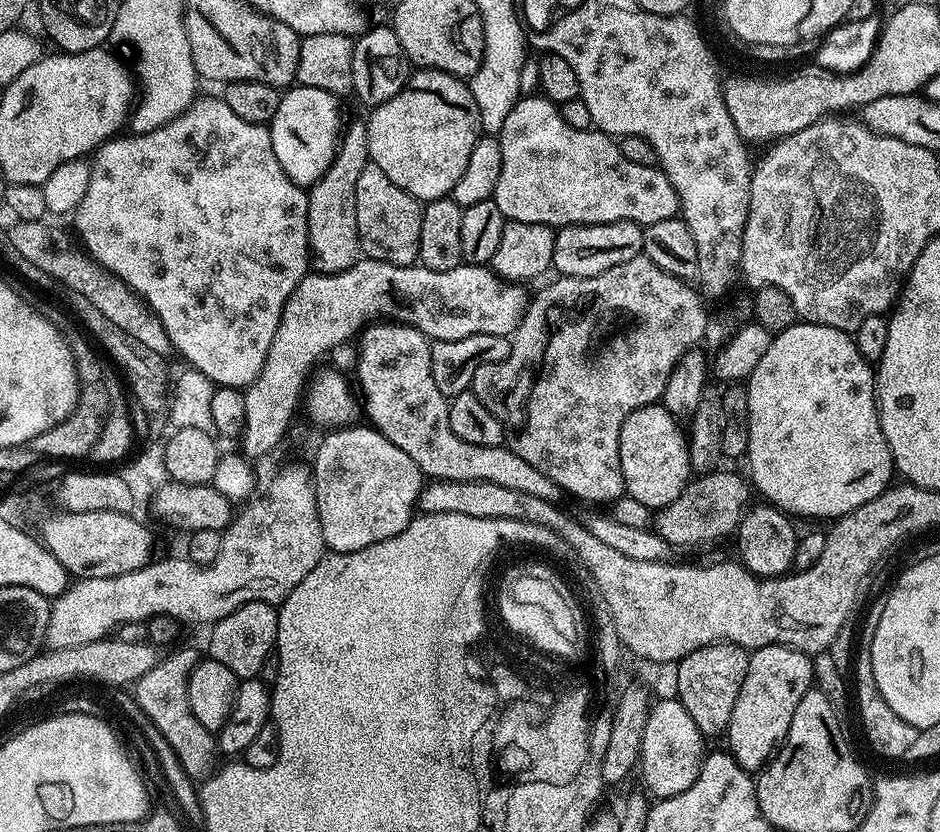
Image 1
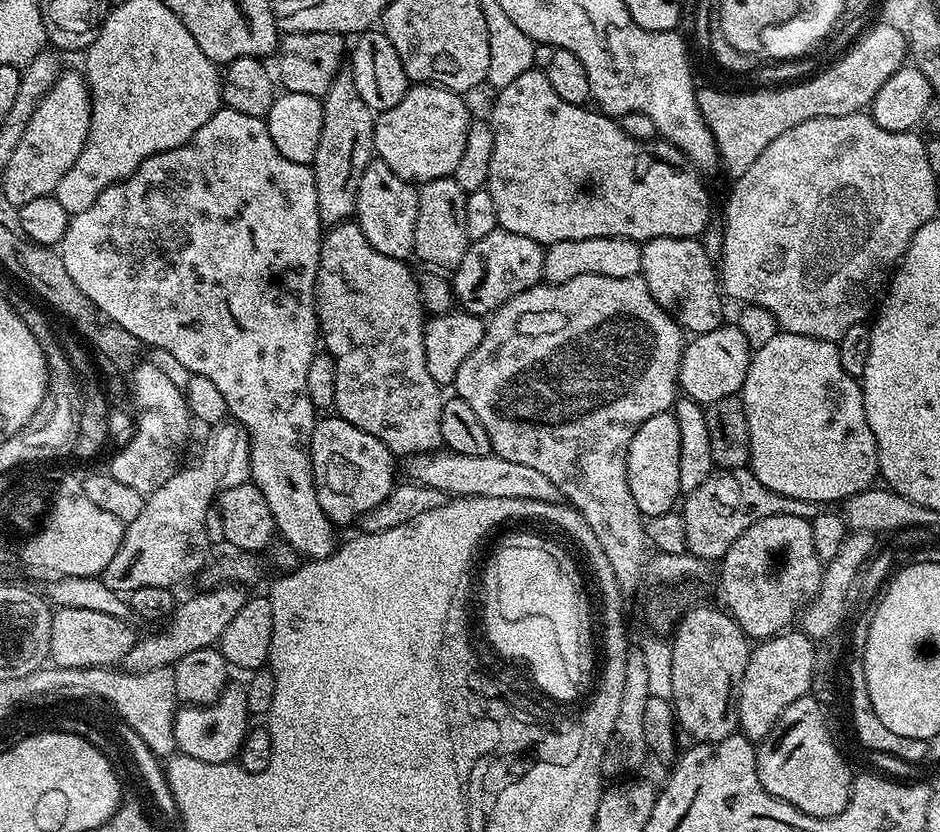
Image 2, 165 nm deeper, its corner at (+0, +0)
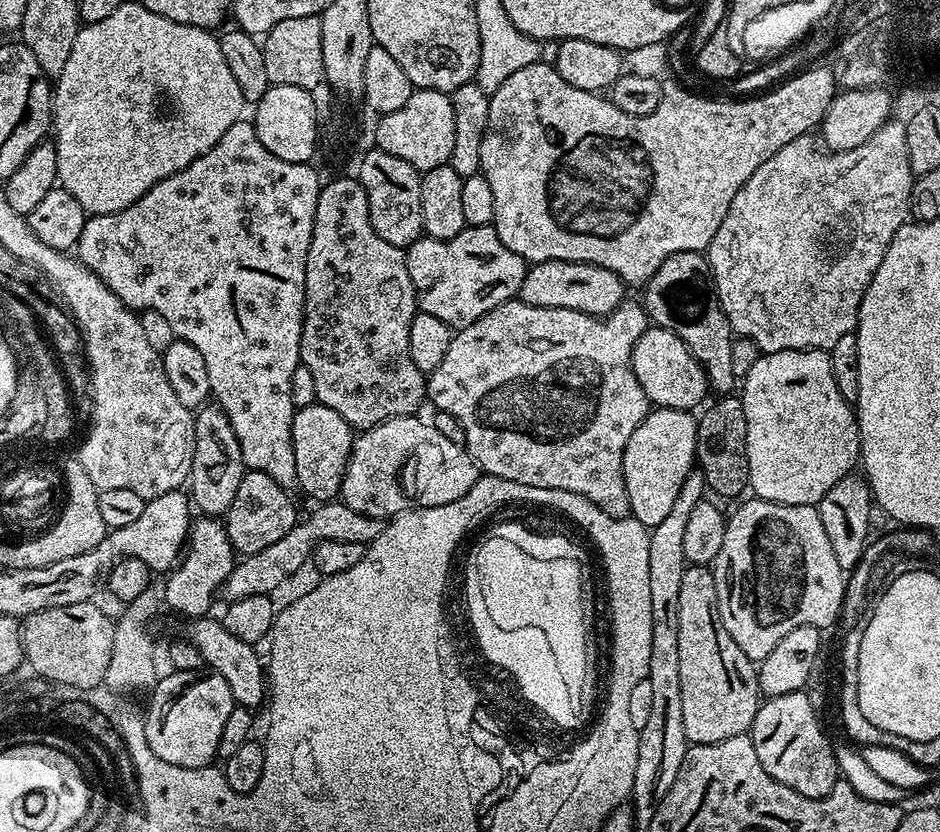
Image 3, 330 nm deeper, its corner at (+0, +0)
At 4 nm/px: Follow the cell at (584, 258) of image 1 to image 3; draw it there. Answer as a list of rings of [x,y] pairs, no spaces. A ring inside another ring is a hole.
[[[547,260],[541,264],[533,264],[525,271],[518,296],[530,306],[578,310],[582,314],[603,318],[625,303],[624,291],[626,291],[624,280],[618,278],[614,270],[606,270],[606,266]]]

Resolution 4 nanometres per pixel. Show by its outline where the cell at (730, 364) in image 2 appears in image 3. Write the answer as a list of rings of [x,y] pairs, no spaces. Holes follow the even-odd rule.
[[[649,326],[642,338],[638,338],[632,351],[632,369],[649,405],[658,408],[696,410],[709,399],[708,376],[704,368],[696,361],[694,354],[690,354],[686,342],[682,342],[678,334],[665,328]]]

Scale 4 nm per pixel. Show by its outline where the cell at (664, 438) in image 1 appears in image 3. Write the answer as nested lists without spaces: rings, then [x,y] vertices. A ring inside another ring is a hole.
[[[653,407],[646,419],[630,434],[624,451],[624,481],[630,498],[628,511],[638,522],[651,530],[670,514],[682,482],[696,464],[696,421],[691,411],[683,408]]]

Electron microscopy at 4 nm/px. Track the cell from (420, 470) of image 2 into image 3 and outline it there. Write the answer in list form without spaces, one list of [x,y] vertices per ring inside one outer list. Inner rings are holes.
[[[416,414],[399,416],[361,431],[355,437],[352,457],[348,460],[348,469],[340,487],[342,502],[350,506],[350,510],[358,510],[358,514],[366,514],[387,521],[410,508],[443,506],[448,502],[454,502],[455,499],[462,498],[474,486],[482,473],[472,461],[468,449],[463,444],[450,442],[450,438],[438,434],[436,427],[427,419],[419,420],[420,418]]]

